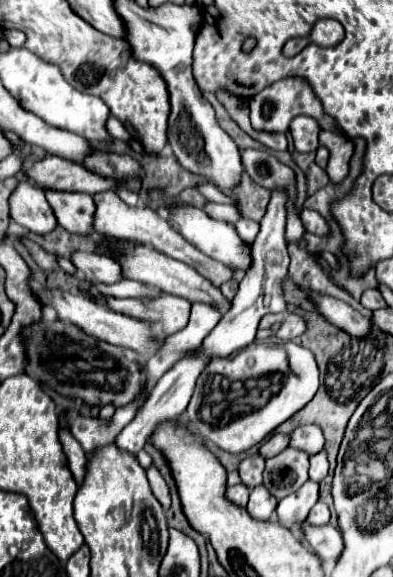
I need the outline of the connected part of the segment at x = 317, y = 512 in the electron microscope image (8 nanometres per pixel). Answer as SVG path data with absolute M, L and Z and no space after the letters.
M318 501L318 503L312 507L312 511L310 511L310 515L308 515L306 521L308 521L310 525L314 525L314 527L326 525L326 523L330 521L330 511L328 511L328 507L326 507L322 501Z

